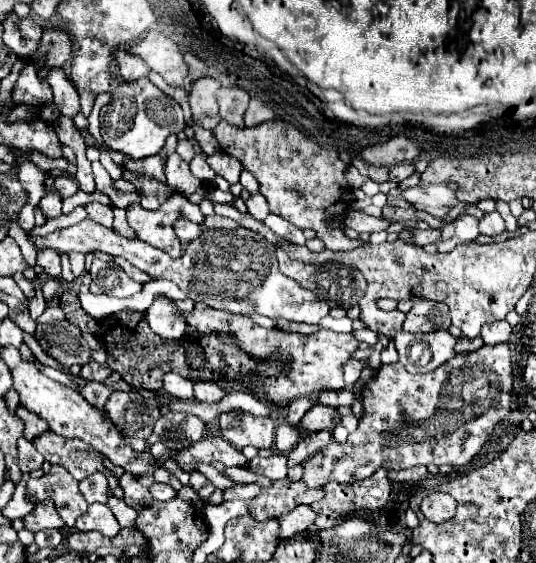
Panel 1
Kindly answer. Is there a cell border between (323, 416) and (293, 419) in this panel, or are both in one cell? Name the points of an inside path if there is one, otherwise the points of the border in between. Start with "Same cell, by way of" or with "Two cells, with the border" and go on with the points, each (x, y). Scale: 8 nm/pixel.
Two cells, with the border (299, 428), (301, 419), (304, 417), (304, 414), (313, 406), (313, 403), (315, 401)

